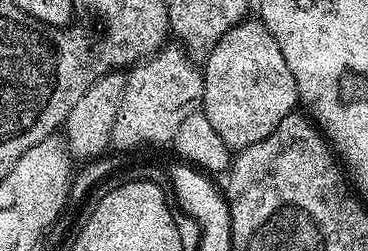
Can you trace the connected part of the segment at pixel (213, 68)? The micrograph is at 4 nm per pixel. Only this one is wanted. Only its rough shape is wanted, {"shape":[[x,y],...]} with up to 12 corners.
{"shape":[[260,19],[204,60],[203,111],[230,150],[298,107],[283,50]]}

